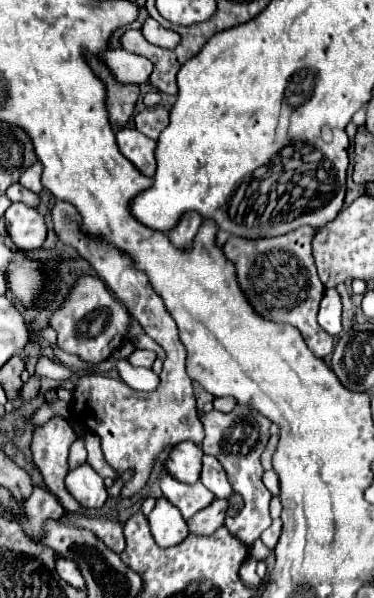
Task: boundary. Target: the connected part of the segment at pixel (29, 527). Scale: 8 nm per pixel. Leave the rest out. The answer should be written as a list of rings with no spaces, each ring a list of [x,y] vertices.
[[[33,488],[33,494],[25,500],[25,514],[29,520],[21,524],[21,528],[27,536],[37,538],[43,532],[43,522],[47,518],[59,518],[61,514],[65,514],[65,510],[49,490]]]

